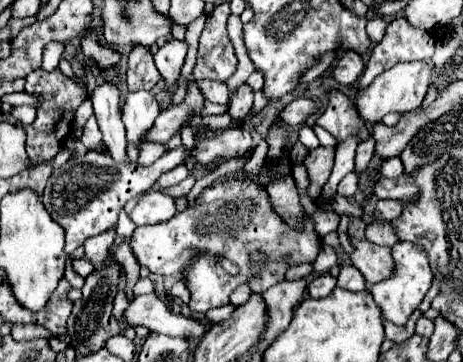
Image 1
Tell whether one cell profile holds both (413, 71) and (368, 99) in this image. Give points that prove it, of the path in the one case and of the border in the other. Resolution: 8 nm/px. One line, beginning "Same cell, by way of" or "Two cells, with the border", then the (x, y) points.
Same cell, by way of (379, 102)

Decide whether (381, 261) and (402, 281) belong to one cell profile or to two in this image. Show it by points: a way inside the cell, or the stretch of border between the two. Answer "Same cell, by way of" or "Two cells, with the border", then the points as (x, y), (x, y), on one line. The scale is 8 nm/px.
Two cells, with the border (368, 286), (378, 284), (379, 282), (388, 280), (390, 277), (394, 276), (394, 269), (396, 269), (396, 264), (393, 260), (392, 247)

